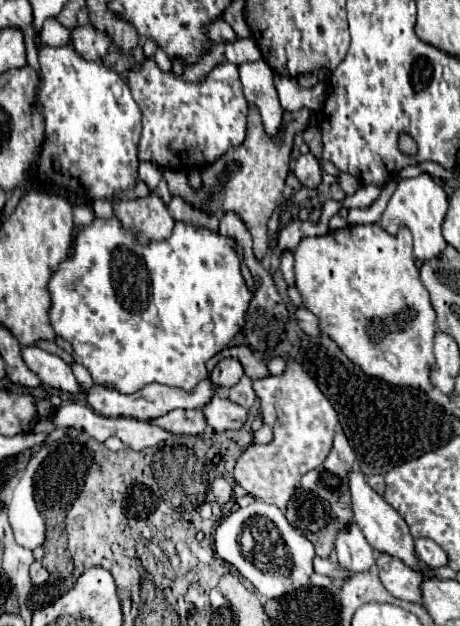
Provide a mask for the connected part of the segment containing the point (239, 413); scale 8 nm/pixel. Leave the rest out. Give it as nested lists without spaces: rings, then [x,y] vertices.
[[[214,394],[210,404],[206,404],[206,408],[202,408],[202,414],[206,416],[206,424],[216,430],[216,432],[224,432],[224,430],[238,430],[248,416],[248,410],[242,408],[240,404],[230,402],[224,396]]]

